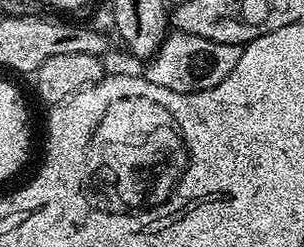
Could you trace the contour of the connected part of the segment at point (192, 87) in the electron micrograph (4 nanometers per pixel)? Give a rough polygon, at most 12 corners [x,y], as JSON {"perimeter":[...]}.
{"perimeter":[[171,31],[146,62],[157,87],[196,93],[237,67],[238,45]]}

